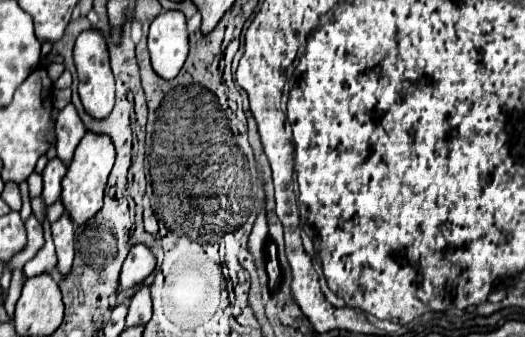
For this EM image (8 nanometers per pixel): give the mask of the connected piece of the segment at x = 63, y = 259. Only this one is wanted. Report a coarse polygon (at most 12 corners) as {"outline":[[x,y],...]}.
{"outline":[[64,214],[52,224],[56,268],[66,278],[74,260],[74,224]]}

